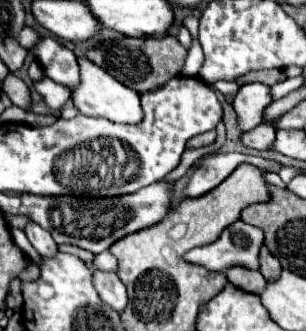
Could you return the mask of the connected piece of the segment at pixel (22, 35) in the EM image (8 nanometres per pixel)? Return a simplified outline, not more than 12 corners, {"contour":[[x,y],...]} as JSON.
{"contour":[[24,27],[17,36],[21,46],[30,50],[39,33]]}

